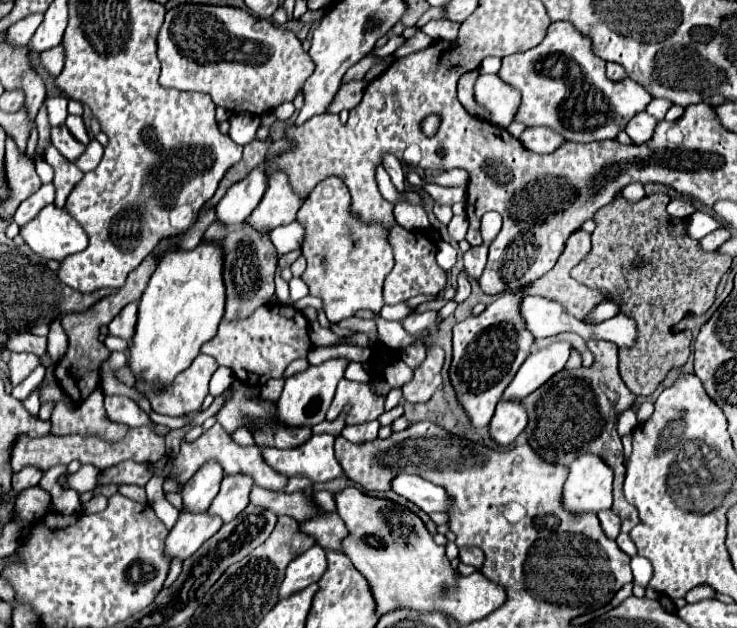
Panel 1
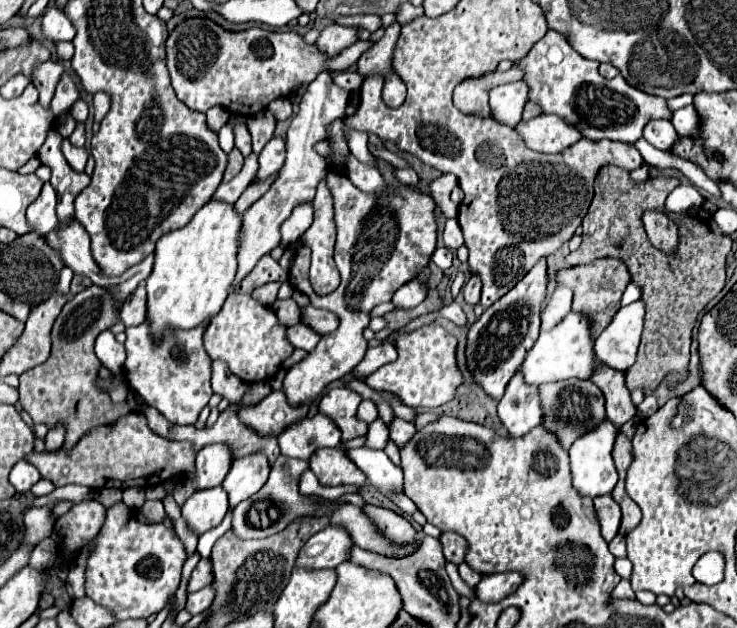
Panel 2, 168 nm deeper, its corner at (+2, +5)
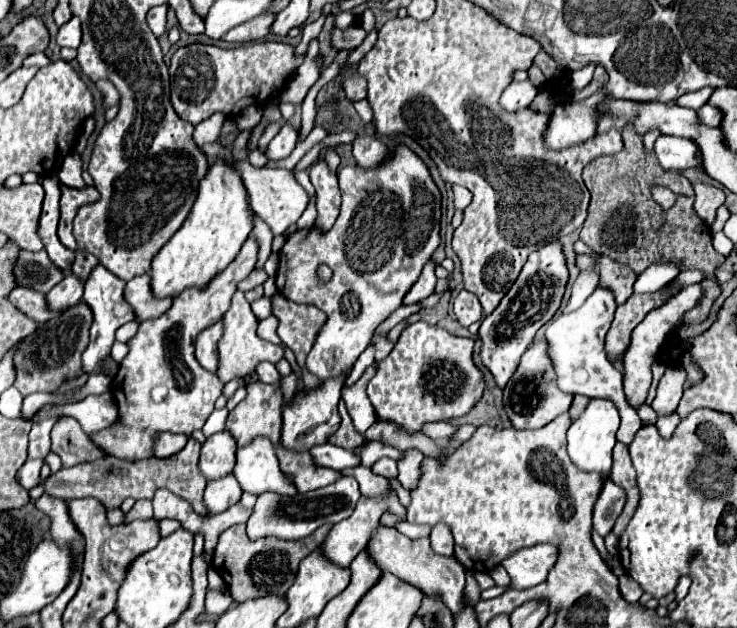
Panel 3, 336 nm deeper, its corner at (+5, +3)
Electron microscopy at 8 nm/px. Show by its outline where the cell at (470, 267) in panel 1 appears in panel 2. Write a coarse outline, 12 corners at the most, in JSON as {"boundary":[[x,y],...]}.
{"boundary":[[477,274],[463,286],[465,300],[477,304],[481,296],[481,278]]}

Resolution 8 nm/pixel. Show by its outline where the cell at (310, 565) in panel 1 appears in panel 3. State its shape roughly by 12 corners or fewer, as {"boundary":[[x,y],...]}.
{"boundary":[[392,496],[362,498],[326,536],[326,558],[348,568],[384,512],[406,518]]}

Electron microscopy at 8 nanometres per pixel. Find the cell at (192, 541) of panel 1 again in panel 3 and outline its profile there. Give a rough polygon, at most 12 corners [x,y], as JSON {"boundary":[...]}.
{"boundary":[[234,474],[208,482],[204,504],[220,514],[240,502],[242,488]]}

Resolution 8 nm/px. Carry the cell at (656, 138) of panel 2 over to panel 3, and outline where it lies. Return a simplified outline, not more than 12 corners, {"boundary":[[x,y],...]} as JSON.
{"boundary":[[660,136],[654,150],[662,168],[700,164],[690,140]]}

